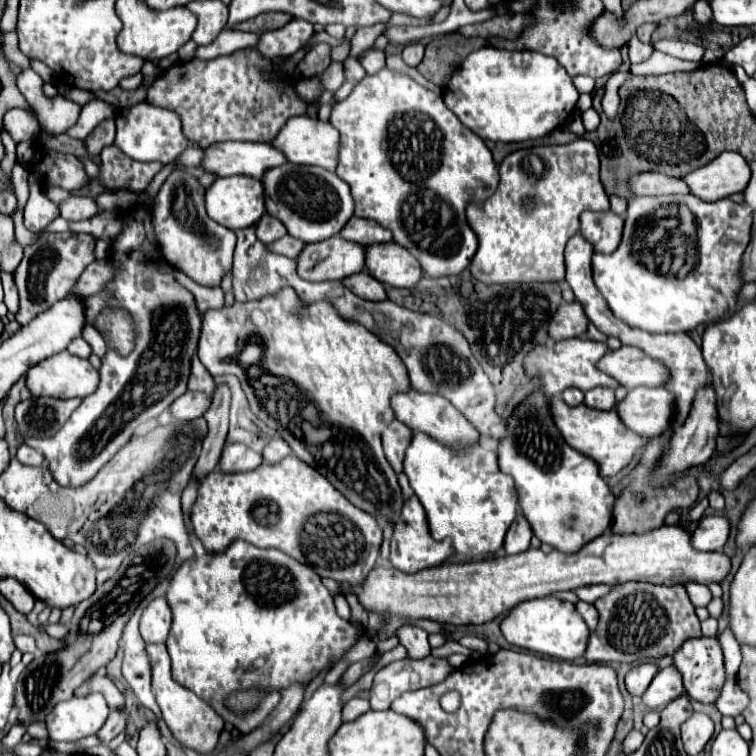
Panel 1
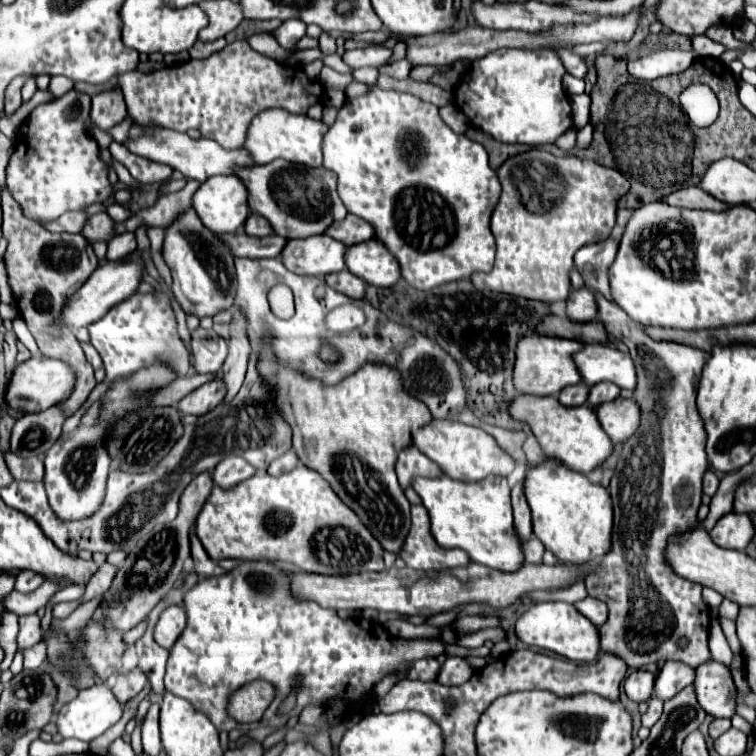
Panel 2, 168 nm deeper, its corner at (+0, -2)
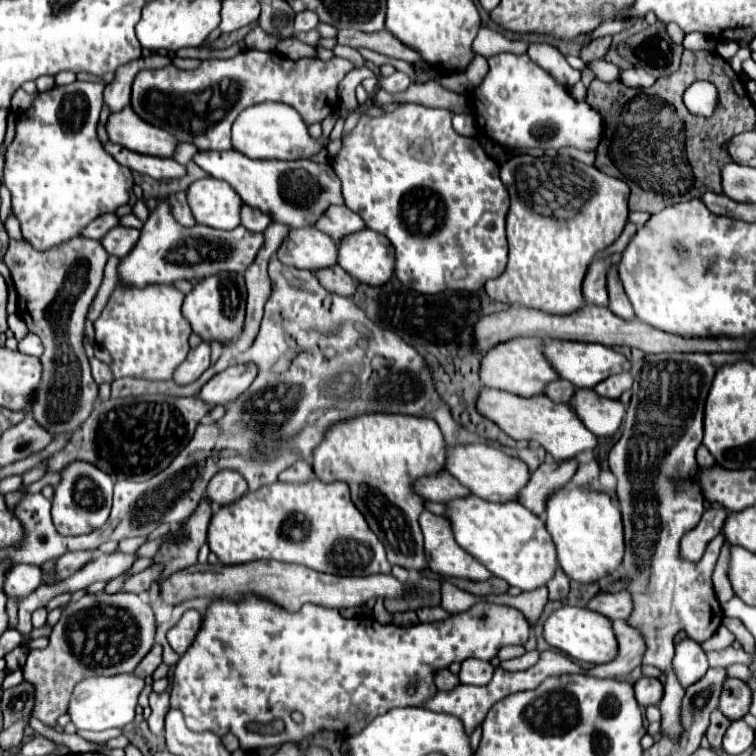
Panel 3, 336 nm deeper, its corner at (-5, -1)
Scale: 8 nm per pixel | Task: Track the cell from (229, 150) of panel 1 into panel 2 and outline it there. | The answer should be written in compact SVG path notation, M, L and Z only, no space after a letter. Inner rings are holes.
M132 125L128 131L128 137L124 141L124 145L146 159L158 161L158 163L166 163L172 169L180 171L186 179L196 179L196 181L206 181L212 175L232 175L234 167L238 165L252 165L250 155L244 149L234 149L234 151L226 151L220 149L220 145L216 145L216 141L212 139L190 139L186 133L178 133L172 129L164 129L164 127L144 127L144 125Z

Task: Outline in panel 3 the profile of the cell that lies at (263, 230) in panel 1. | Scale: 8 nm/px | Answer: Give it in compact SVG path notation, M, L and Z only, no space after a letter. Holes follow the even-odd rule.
M243 206L243 208L241 208L241 224L243 224L247 230L251 230L251 232L263 232L263 230L271 224L271 220L269 220L269 216L265 216L261 210Z

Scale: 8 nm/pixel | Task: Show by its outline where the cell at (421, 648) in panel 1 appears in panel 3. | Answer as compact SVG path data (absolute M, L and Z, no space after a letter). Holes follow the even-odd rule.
M447 668L435 672L435 686L437 686L437 690L451 690L457 684L459 684L459 678L455 674L451 674Z

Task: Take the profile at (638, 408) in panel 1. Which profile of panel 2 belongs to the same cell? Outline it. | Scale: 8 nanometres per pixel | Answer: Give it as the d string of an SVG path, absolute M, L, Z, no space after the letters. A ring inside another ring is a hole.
M618 397L614 401L600 403L598 407L594 407L594 413L604 433L614 443L624 443L636 431L636 425L640 425L640 411L636 409L632 399Z

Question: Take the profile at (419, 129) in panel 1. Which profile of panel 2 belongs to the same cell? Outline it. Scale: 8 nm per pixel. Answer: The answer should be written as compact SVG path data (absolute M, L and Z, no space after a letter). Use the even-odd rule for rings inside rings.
M372 87L372 91L368 95L362 95L362 97L356 97L356 99L348 99L340 107L336 123L324 135L324 167L338 175L338 195L340 195L344 207L348 209L348 213L354 213L354 215L362 217L364 221L368 221L374 227L376 239L380 239L390 249L390 253L398 259L400 269L402 269L402 279L408 285L412 285L414 289L428 291L428 289L438 287L442 283L450 283L450 281L458 281L458 279L468 279L476 271L482 271L482 273L492 271L496 243L494 243L494 235L490 231L490 217L492 217L492 211L494 211L494 207L496 207L496 203L500 199L500 191L502 191L500 189L500 181L498 181L494 169L490 169L490 165L488 165L486 149L480 143L470 141L464 135L456 135L442 121L436 105L424 103L418 97L410 95L410 93L382 91L380 87Z

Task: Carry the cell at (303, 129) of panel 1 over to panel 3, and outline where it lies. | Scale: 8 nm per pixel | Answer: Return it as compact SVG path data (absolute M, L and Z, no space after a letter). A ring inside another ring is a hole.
M261 102L245 108L233 122L233 148L257 160L299 160L319 154L325 144L313 138L301 116L281 102Z

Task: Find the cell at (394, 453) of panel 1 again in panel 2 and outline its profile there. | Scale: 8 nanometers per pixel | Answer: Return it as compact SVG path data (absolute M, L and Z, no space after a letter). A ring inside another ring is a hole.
M408 447L404 453L400 453L396 463L398 483L402 489L408 489L412 485L414 477L440 477L442 471L434 461L428 461L416 447Z

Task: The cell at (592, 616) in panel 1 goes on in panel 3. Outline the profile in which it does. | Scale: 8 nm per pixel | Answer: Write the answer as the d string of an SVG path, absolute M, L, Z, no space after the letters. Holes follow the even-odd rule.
M621 590L621 592L599 592L599 594L595 594L589 600L587 608L603 614L609 620L623 620L631 614L633 604L631 604L629 592Z

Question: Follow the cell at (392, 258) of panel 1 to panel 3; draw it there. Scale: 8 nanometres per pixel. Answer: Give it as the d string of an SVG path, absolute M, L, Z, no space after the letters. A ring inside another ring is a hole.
M365 228L341 240L337 264L359 282L381 286L393 276L395 252L385 236Z

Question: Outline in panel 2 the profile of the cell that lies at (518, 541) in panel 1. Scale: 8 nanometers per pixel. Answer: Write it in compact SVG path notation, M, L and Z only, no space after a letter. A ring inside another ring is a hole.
M524 479L518 481L512 487L512 507L514 507L514 525L520 535L520 539L532 537L532 519L530 519L530 507L524 495Z

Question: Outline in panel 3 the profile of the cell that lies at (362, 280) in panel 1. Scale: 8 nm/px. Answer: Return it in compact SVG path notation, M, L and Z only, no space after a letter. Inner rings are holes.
M341 266L317 270L317 278L329 292L335 292L335 294L341 294L341 296L353 296L353 292L357 290L357 284L359 284Z

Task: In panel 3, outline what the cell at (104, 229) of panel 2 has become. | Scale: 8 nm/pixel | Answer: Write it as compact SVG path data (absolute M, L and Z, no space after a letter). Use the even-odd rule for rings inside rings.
M117 224L117 226L113 226L99 242L103 244L103 248L105 248L109 254L113 254L113 256L117 256L117 258L123 258L125 254L129 254L129 250L131 250L133 244L137 242L137 238L139 238L139 230L135 230L135 228L125 228L125 226Z

